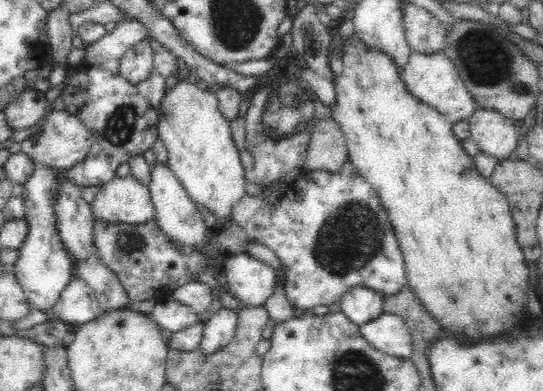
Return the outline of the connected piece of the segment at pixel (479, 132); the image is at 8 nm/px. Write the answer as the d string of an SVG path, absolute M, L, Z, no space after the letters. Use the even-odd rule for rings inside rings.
M477 107L468 119L470 137L477 143L479 150L506 159L515 150L519 124L507 119L493 108Z

